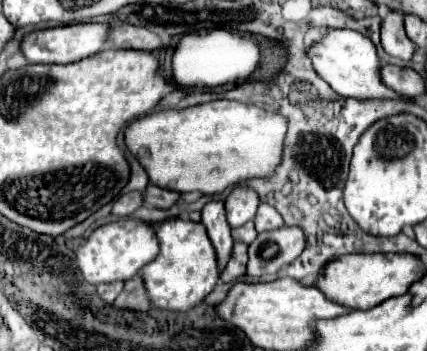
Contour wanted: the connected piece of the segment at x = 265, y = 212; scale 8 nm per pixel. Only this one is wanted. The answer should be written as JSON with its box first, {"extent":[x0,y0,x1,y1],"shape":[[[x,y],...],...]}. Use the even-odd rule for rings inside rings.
{"extent":[254,204,284,232],"shape":[[[262,204],[262,206],[258,208],[258,212],[256,212],[254,224],[256,224],[256,232],[268,232],[268,230],[280,228],[280,226],[284,224],[284,220],[282,220],[280,214],[276,212],[276,208]]]}

